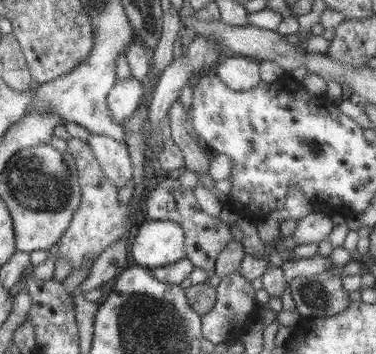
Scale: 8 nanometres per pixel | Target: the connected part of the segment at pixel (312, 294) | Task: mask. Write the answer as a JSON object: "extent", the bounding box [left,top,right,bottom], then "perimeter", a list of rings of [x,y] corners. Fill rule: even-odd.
{"extent":[287,272,352,318],"perimeter":[[[332,272],[293,277],[288,280],[287,291],[301,318],[334,317],[348,310],[352,303],[341,277]]]}

